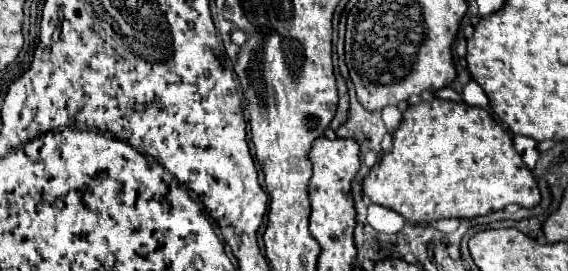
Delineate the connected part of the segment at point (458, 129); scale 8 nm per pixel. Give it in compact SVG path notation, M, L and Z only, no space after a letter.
M433 98L431 102L419 102L419 104L409 106L409 108L403 112L403 122L401 122L401 126L399 126L391 136L393 136L393 150L387 152L387 154L383 154L381 160L371 168L369 176L363 180L363 192L365 192L365 196L371 198L371 202L399 212L399 214L401 214L407 222L411 222L411 224L417 224L417 222L421 222L421 220L437 222L437 220L443 220L443 218L477 218L477 216L489 214L489 212L503 210L503 208L509 206L509 204L517 204L517 206L521 206L521 208L535 208L535 206L541 202L541 192L539 192L539 188L537 188L537 182L535 182L531 170L523 164L521 154L515 150L513 138L509 138L509 132L505 132L505 130L493 120L493 116L491 116L489 110L475 108L475 106L469 106L469 104L463 104L463 102L451 102L451 100Z

